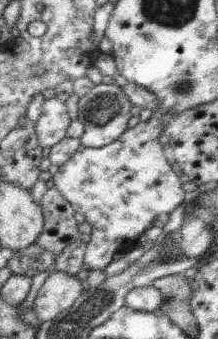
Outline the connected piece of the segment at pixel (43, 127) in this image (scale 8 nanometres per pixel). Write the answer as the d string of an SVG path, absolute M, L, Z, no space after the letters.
M56 97L46 99L42 106L41 117L34 123L39 145L53 147L59 143L67 136L66 130L71 121L65 102Z

